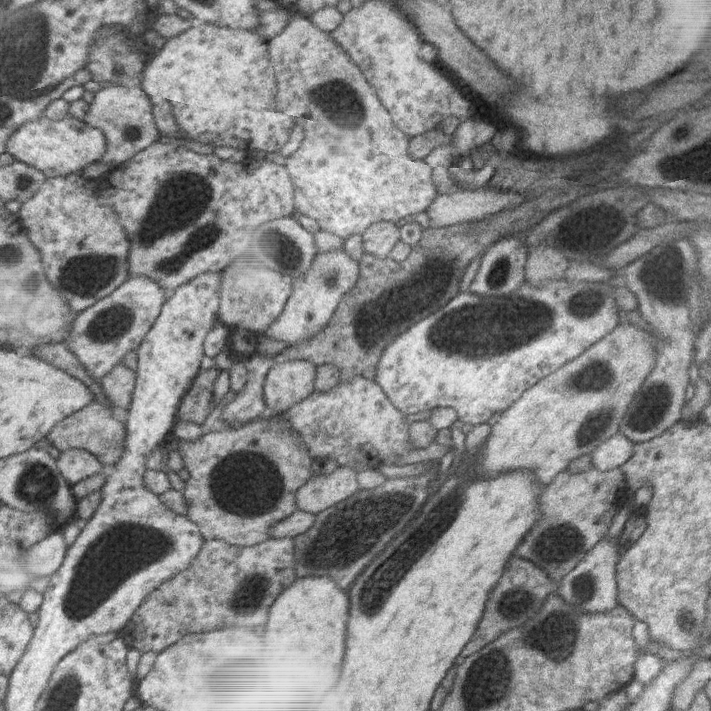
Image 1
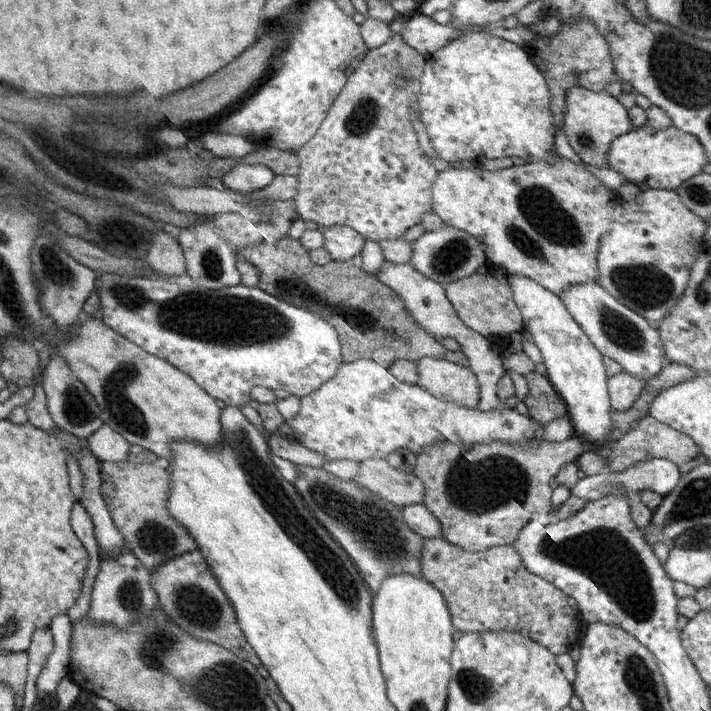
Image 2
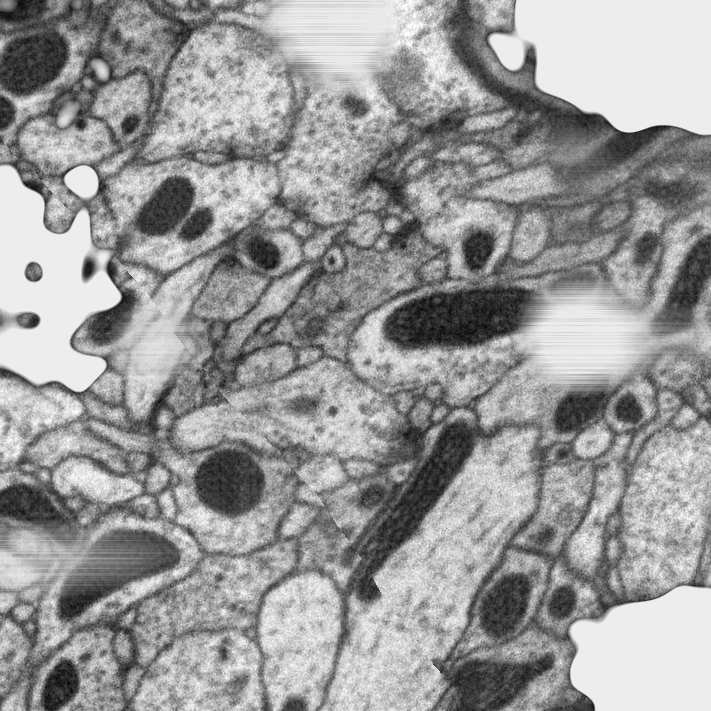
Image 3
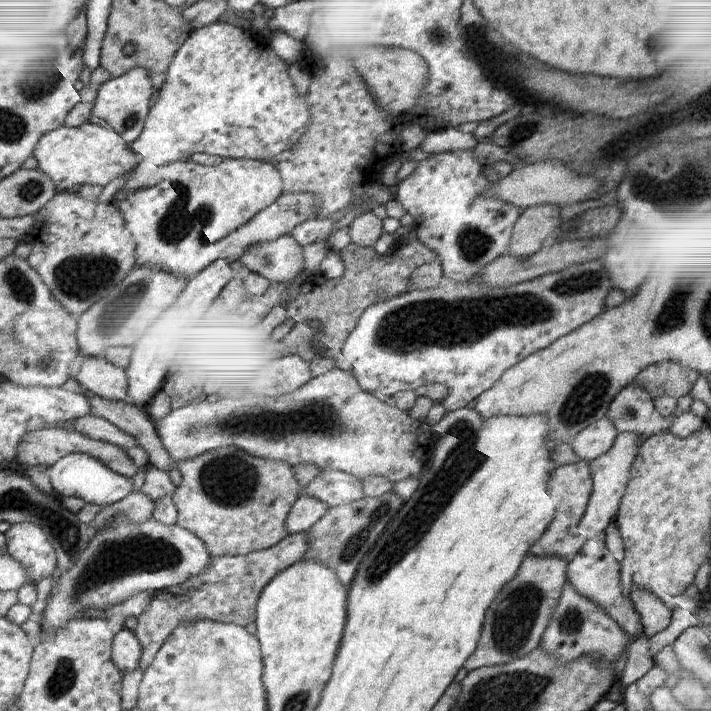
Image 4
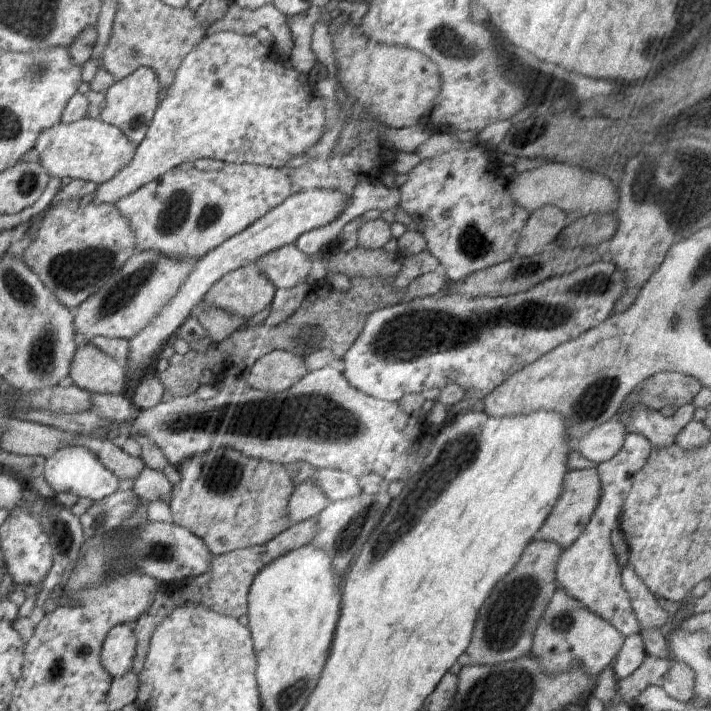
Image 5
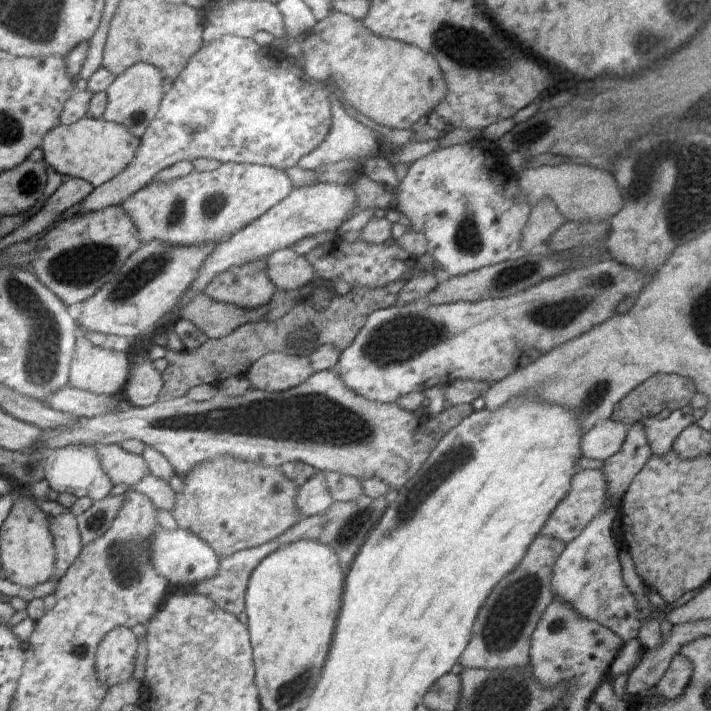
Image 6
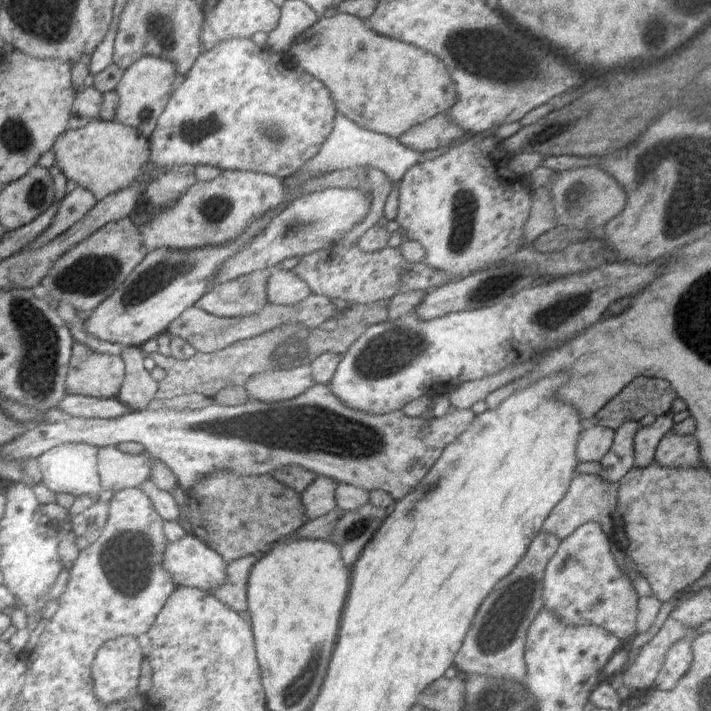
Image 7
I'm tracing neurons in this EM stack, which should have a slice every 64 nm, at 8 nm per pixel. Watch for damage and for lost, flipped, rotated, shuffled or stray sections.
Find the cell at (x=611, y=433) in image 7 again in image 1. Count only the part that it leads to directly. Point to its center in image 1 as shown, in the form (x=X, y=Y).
(x=614, y=453)

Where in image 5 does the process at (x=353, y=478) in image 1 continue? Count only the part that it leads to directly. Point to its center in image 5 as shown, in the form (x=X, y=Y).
(x=337, y=486)

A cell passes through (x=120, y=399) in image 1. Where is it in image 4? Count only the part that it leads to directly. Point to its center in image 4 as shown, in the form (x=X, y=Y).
(x=96, y=374)

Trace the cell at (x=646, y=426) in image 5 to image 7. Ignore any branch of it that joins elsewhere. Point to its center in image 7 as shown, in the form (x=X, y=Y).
(x=647, y=439)

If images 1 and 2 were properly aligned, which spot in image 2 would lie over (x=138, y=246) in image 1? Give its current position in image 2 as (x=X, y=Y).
(x=593, y=258)

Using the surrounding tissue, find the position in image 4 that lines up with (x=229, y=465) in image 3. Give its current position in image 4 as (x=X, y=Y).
(x=230, y=463)

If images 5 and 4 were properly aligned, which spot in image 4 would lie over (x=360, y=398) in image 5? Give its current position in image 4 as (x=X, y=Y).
(x=366, y=403)

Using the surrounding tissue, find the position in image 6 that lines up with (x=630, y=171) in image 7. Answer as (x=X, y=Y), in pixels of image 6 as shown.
(x=627, y=171)

